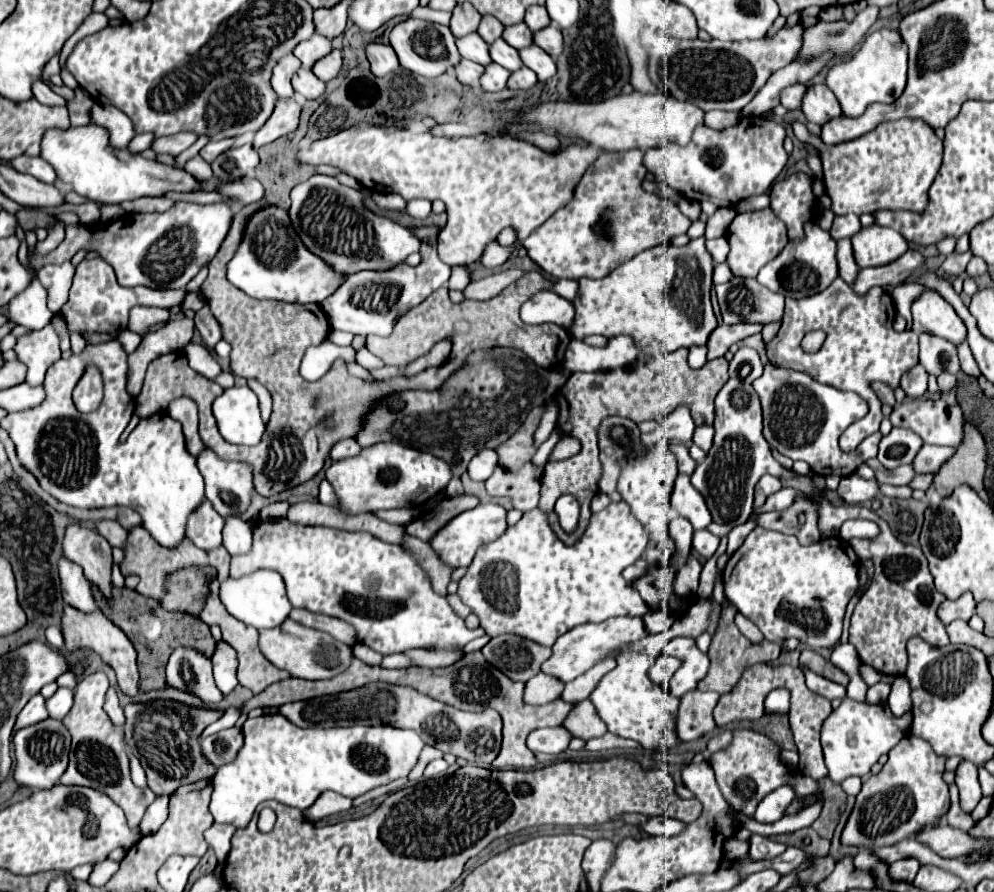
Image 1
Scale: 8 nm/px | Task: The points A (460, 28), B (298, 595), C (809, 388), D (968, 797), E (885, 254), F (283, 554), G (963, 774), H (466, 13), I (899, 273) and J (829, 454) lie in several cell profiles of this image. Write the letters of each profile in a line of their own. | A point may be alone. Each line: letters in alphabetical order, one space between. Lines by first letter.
A H
B F
C J
D G
E
I

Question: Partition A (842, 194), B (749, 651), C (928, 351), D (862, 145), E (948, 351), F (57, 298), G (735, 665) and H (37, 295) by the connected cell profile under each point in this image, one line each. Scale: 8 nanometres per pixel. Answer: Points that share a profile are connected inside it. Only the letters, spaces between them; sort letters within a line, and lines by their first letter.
A D
B G
C E
F
H

